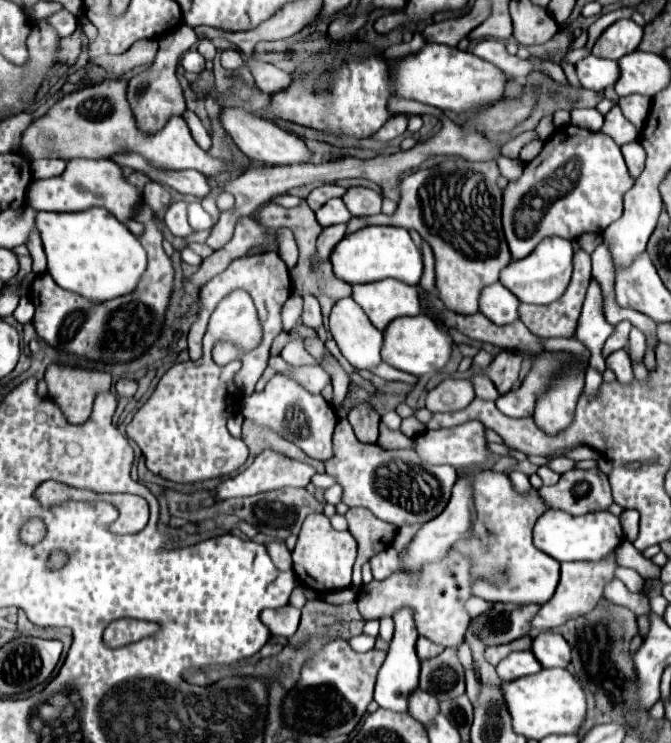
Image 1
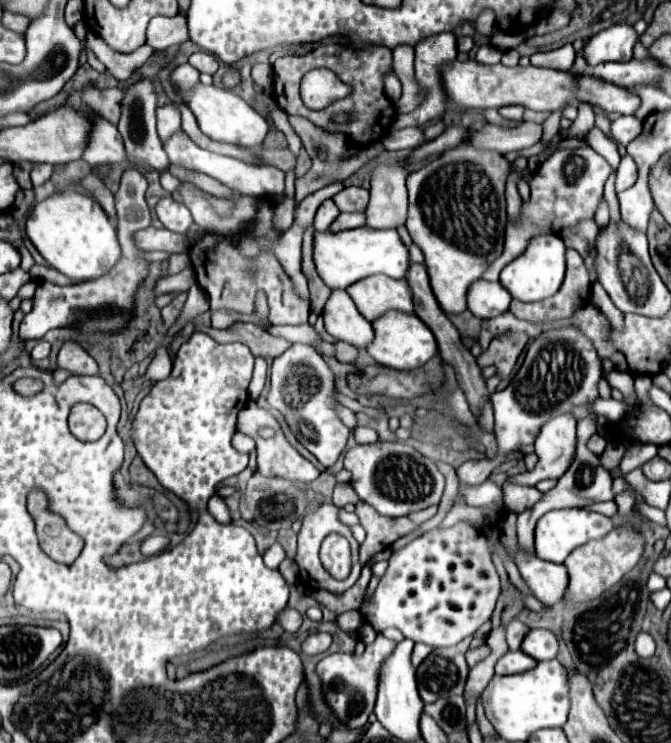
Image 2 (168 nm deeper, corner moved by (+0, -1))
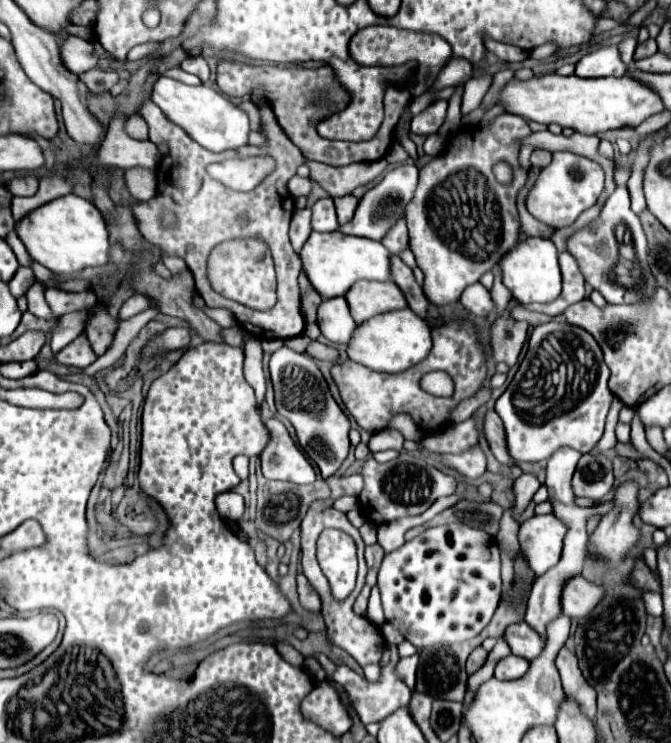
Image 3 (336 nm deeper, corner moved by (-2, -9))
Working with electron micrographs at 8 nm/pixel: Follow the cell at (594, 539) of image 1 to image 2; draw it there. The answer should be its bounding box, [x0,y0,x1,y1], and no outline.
[535,509,613,563]

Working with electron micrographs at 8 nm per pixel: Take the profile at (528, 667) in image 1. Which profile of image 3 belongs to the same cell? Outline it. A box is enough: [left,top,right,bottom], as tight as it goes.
[495,655,529,679]

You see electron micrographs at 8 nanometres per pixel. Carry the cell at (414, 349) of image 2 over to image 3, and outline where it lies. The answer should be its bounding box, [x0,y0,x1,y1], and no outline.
[347,309,431,373]

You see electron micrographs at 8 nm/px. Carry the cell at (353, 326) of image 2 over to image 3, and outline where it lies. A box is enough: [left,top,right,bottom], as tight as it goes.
[317,297,357,345]

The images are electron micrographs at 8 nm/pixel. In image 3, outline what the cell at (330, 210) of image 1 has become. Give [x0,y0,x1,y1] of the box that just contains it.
[311,199,339,231]

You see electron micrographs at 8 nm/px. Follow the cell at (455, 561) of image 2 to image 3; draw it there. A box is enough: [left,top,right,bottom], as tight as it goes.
[379,523,501,651]

